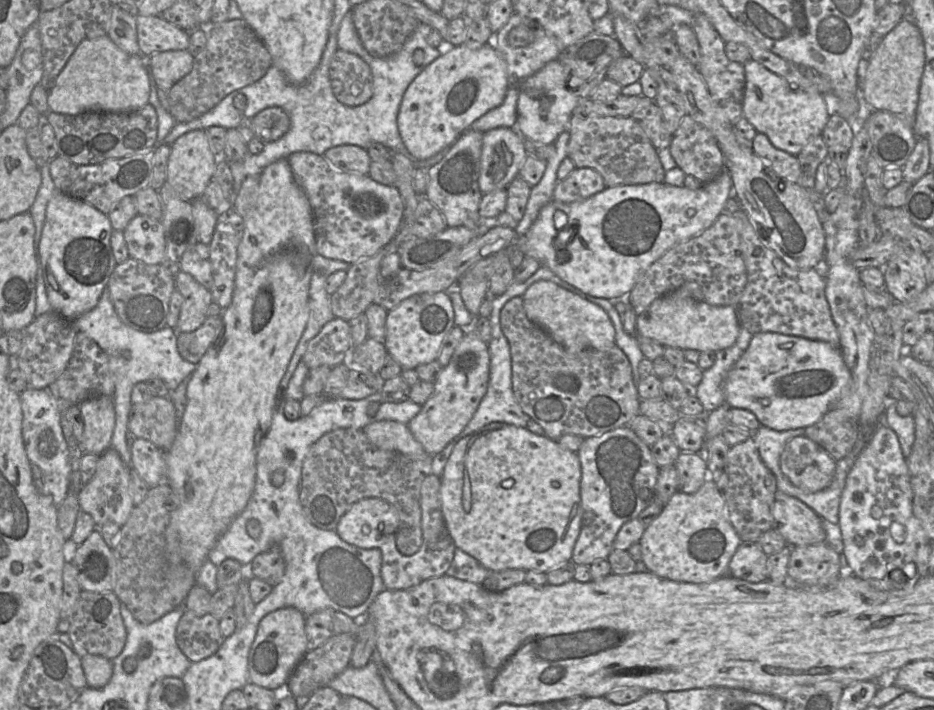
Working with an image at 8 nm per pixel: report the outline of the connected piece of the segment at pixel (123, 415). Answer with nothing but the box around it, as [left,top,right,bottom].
[74,288,197,464]

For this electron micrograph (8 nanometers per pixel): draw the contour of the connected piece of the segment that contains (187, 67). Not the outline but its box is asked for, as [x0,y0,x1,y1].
[148,50,194,92]

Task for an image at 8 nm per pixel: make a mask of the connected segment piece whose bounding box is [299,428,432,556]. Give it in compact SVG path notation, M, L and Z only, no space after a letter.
M337 429L318 439L309 449L302 465L300 503L308 520L324 530L335 530L340 518L356 502L365 498L380 498L390 503L398 514L396 546L401 554L415 554L422 544L420 489L424 479L432 474L432 456L411 458L383 450L373 445L362 429Z

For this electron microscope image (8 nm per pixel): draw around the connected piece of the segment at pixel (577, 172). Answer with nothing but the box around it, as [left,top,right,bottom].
[553,168,606,203]

